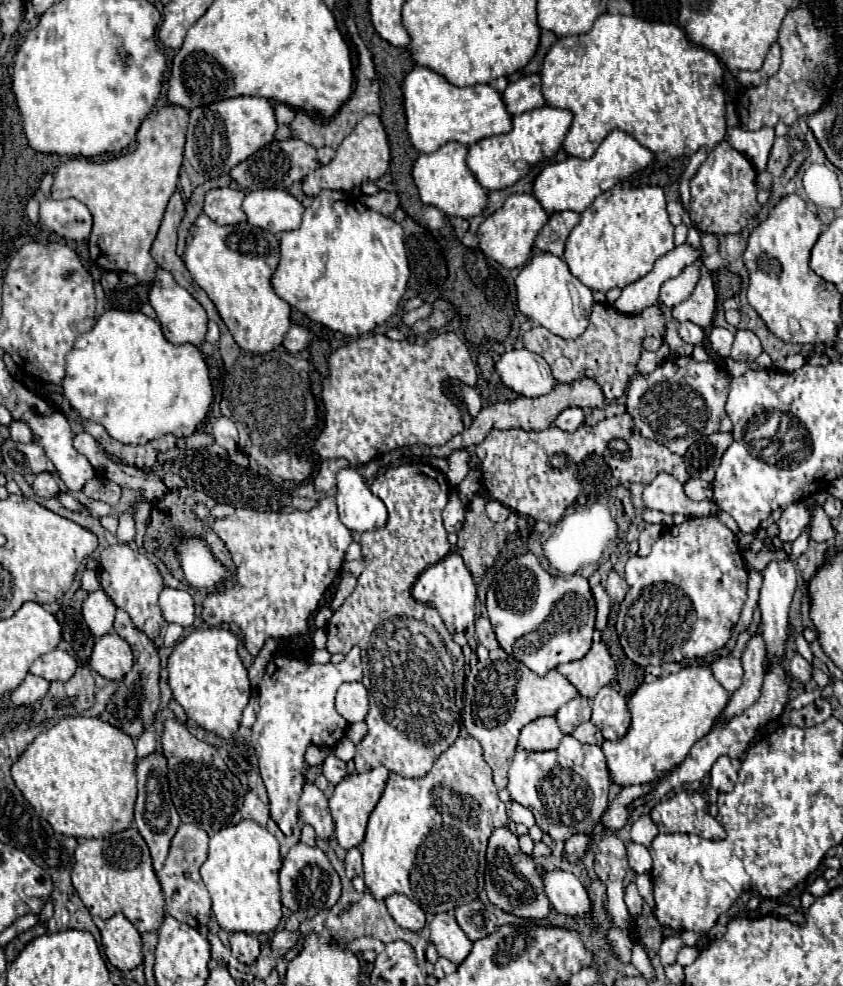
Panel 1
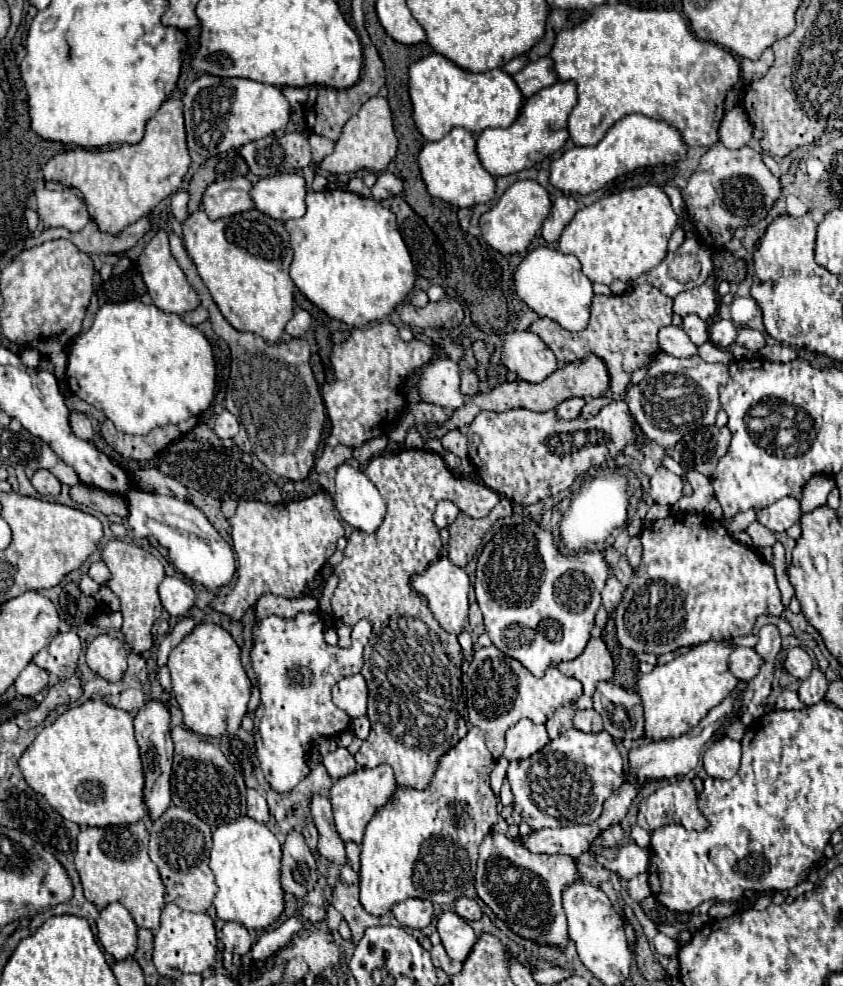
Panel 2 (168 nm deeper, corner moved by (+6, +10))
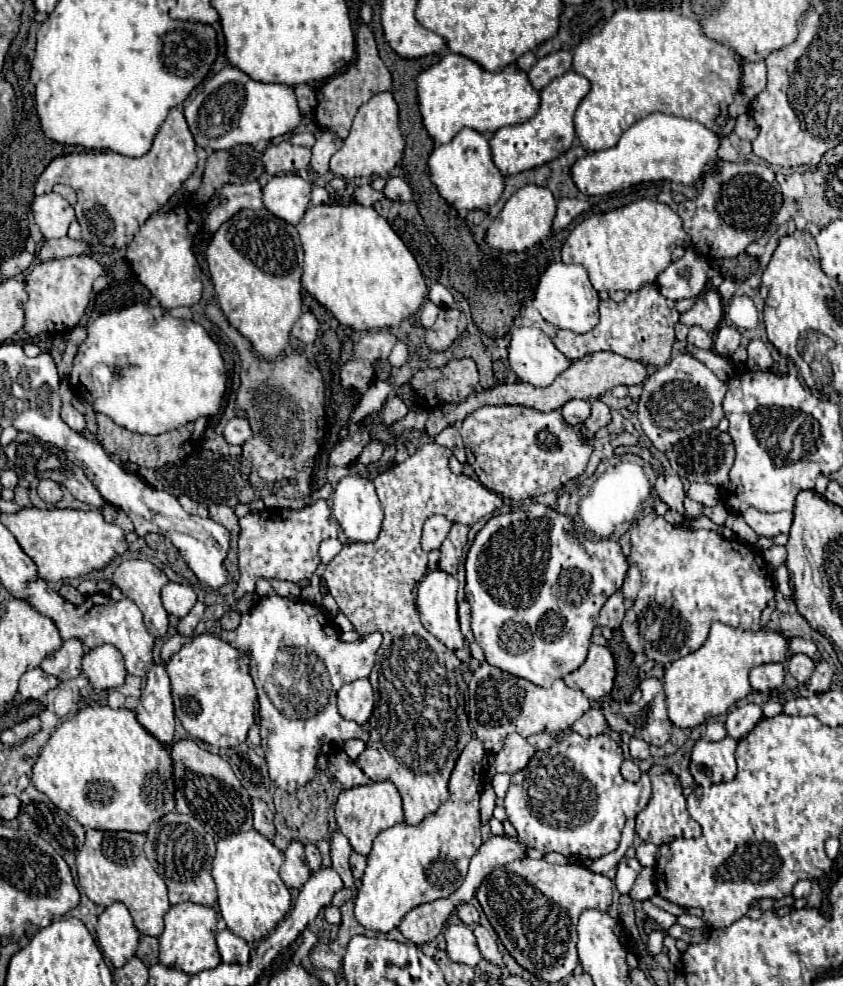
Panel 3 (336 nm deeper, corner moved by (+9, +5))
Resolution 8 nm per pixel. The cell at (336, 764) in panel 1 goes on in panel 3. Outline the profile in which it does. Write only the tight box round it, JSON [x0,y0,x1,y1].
[328,751,368,789]

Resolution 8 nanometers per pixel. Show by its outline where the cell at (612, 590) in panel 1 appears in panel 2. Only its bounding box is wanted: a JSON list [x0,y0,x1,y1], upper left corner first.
[601,576,625,614]

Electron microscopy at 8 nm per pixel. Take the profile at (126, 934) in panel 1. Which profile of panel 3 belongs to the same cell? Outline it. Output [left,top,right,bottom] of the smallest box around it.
[96,903,140,967]

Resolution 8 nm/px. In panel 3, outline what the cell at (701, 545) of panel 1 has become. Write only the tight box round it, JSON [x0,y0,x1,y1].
[622,513,776,667]

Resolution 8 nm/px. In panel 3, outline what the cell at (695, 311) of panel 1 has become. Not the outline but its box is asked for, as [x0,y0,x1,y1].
[680,289,723,333]

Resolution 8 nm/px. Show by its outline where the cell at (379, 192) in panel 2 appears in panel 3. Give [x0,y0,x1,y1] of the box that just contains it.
[384,177,412,201]

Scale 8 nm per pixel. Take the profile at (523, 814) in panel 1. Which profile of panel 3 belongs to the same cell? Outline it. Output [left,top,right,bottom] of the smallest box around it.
[492,773,510,805]

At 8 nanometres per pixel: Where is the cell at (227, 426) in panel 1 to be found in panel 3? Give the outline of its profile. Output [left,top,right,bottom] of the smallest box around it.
[224,417,250,445]

